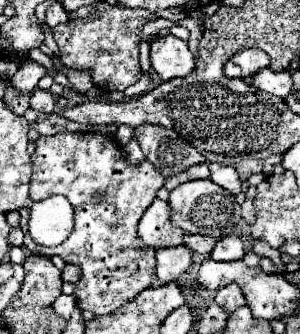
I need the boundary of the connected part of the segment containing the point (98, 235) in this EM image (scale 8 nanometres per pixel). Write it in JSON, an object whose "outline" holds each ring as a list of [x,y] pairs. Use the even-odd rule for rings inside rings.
{"outline":[[[94,132],[40,136],[36,140],[36,152],[32,154],[30,200],[36,202],[52,194],[64,194],[74,206],[76,226],[70,238],[60,246],[38,246],[28,234],[28,208],[22,208],[20,228],[24,232],[24,248],[42,256],[58,254],[64,262],[80,266],[82,278],[74,290],[80,310],[94,314],[114,312],[156,282],[154,248],[146,248],[142,240],[138,240],[136,226],[162,184],[164,176],[160,176],[150,162],[138,166],[128,164],[112,136]]]}

